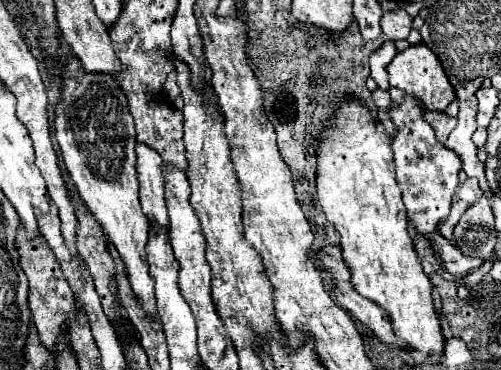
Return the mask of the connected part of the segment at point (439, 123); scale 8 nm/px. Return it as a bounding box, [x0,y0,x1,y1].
[423,111,457,143]

